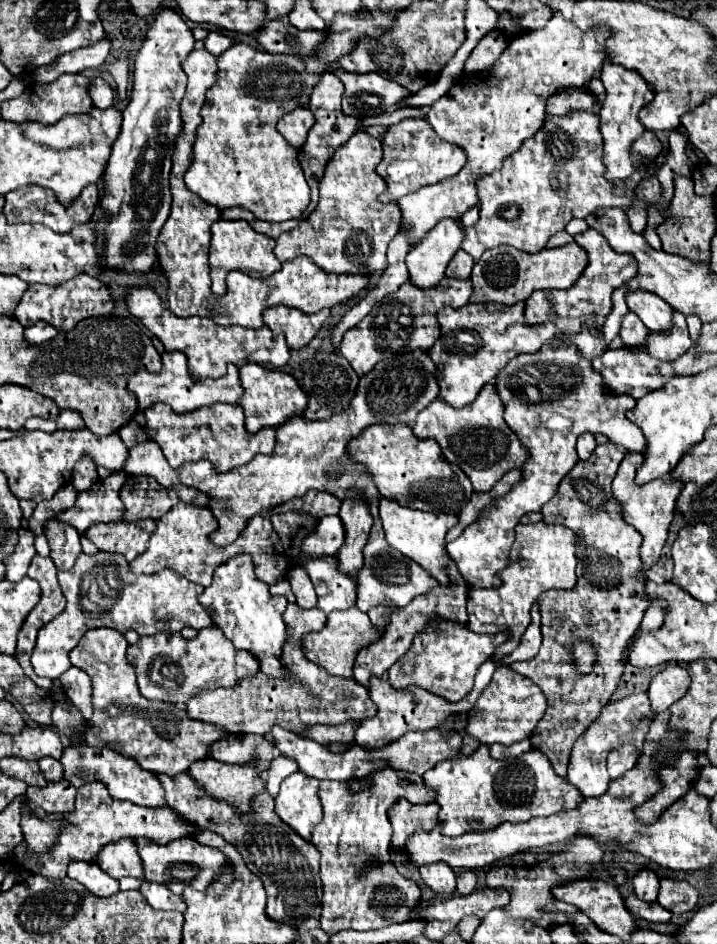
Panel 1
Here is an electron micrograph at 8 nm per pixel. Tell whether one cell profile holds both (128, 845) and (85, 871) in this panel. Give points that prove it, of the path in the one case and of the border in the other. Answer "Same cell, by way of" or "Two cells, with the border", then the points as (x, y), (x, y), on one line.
Two cells, with the border (93, 862), (97, 864), (97, 867), (101, 868), (101, 871), (105, 872), (105, 875), (111, 876), (113, 879), (119, 881)

